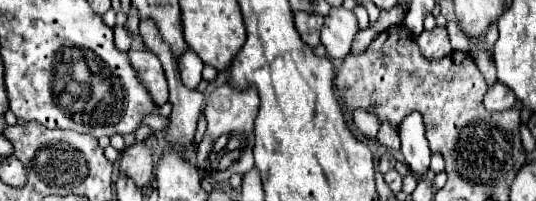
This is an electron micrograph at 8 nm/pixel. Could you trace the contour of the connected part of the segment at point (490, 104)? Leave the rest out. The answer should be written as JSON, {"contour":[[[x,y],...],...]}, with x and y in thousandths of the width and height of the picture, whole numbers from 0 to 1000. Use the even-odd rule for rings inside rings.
{"contour":[[[924,408],[924,418],[909,448],[909,468],[905,468],[905,488],[901,488],[905,537],[909,537],[909,547],[920,547],[920,557],[950,547],[950,537],[957,537],[961,507],[965,507],[965,488],[961,488],[957,448],[946,438],[946,428],[938,428],[935,408]]]}

